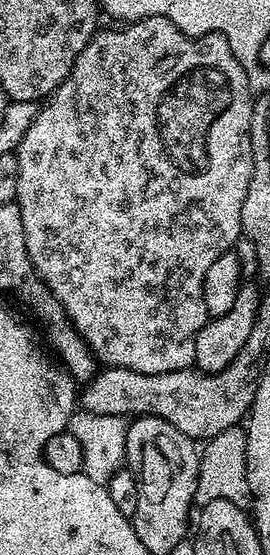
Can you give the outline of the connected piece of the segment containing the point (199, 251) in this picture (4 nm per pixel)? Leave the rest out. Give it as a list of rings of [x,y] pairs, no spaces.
[[[145,16],[142,20],[127,23],[119,28],[122,28],[119,32],[99,30],[94,33],[94,37],[88,42],[86,49],[76,58],[69,78],[57,88],[53,96],[49,97],[41,105],[38,117],[28,126],[22,143],[16,149],[16,155],[20,162],[20,182],[18,183],[18,199],[16,203],[24,222],[26,245],[28,246],[30,260],[34,263],[34,271],[49,286],[54,297],[60,301],[62,308],[66,311],[66,317],[69,318],[70,323],[74,325],[74,328],[86,341],[90,351],[94,353],[99,361],[107,360],[105,363],[115,368],[127,368],[133,372],[159,376],[165,372],[179,372],[181,368],[190,368],[194,364],[196,337],[198,337],[200,330],[208,319],[206,303],[204,302],[204,278],[208,274],[208,266],[212,266],[212,262],[216,262],[216,258],[220,258],[220,254],[231,251],[239,237],[243,235],[242,211],[244,210],[244,198],[248,194],[248,186],[252,178],[252,170],[254,169],[254,156],[250,153],[250,119],[254,113],[254,106],[250,84],[246,81],[246,76],[248,76],[247,69],[240,66],[240,62],[232,54],[230,43],[226,41],[225,36],[221,32],[209,32],[206,36],[189,36],[186,32],[181,32],[166,16]]]

